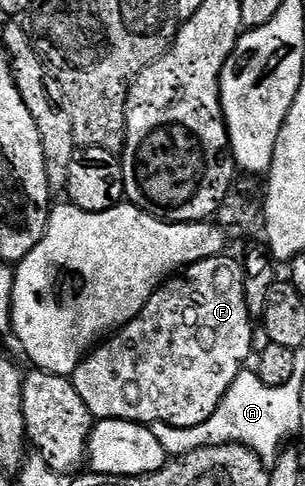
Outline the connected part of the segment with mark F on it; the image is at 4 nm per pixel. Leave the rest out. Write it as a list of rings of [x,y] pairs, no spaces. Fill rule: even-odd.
[[[230,255],[214,256],[208,260],[199,260],[192,264],[182,274],[168,279],[156,290],[153,298],[145,302],[141,314],[133,318],[124,328],[118,329],[117,334],[112,335],[106,342],[100,343],[78,366],[73,374],[73,383],[77,394],[81,394],[81,402],[99,420],[132,420],[135,424],[172,424],[178,428],[192,428],[198,424],[206,424],[211,415],[219,409],[219,403],[225,398],[229,386],[237,378],[237,374],[244,371],[247,359],[253,356],[251,350],[251,329],[253,318],[247,313],[247,299],[245,298],[245,286],[243,285],[243,266],[237,259],[230,260]]]

